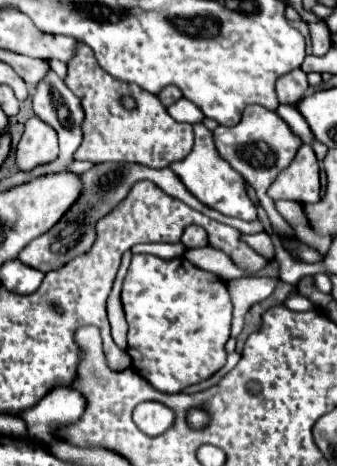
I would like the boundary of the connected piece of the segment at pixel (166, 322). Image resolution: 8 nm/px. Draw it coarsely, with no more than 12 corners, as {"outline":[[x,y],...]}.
{"outline":[[134,254],[132,368],[182,392],[226,364],[226,282]]}

